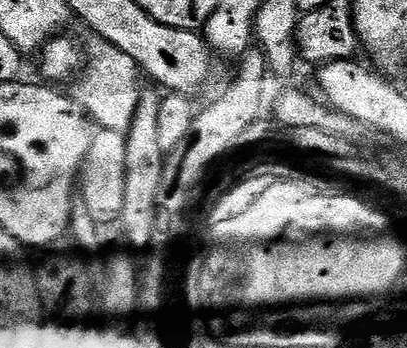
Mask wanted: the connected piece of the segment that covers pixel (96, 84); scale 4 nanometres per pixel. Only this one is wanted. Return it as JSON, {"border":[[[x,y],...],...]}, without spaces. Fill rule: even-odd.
{"border":[[[96,36],[90,39],[89,54],[87,50],[87,61],[80,75],[81,86],[71,90],[71,97],[98,127],[125,134],[139,108],[143,93],[141,68],[135,64],[135,60],[131,60],[131,56],[127,56],[127,52],[119,52],[119,48],[110,42],[104,42]]]}

